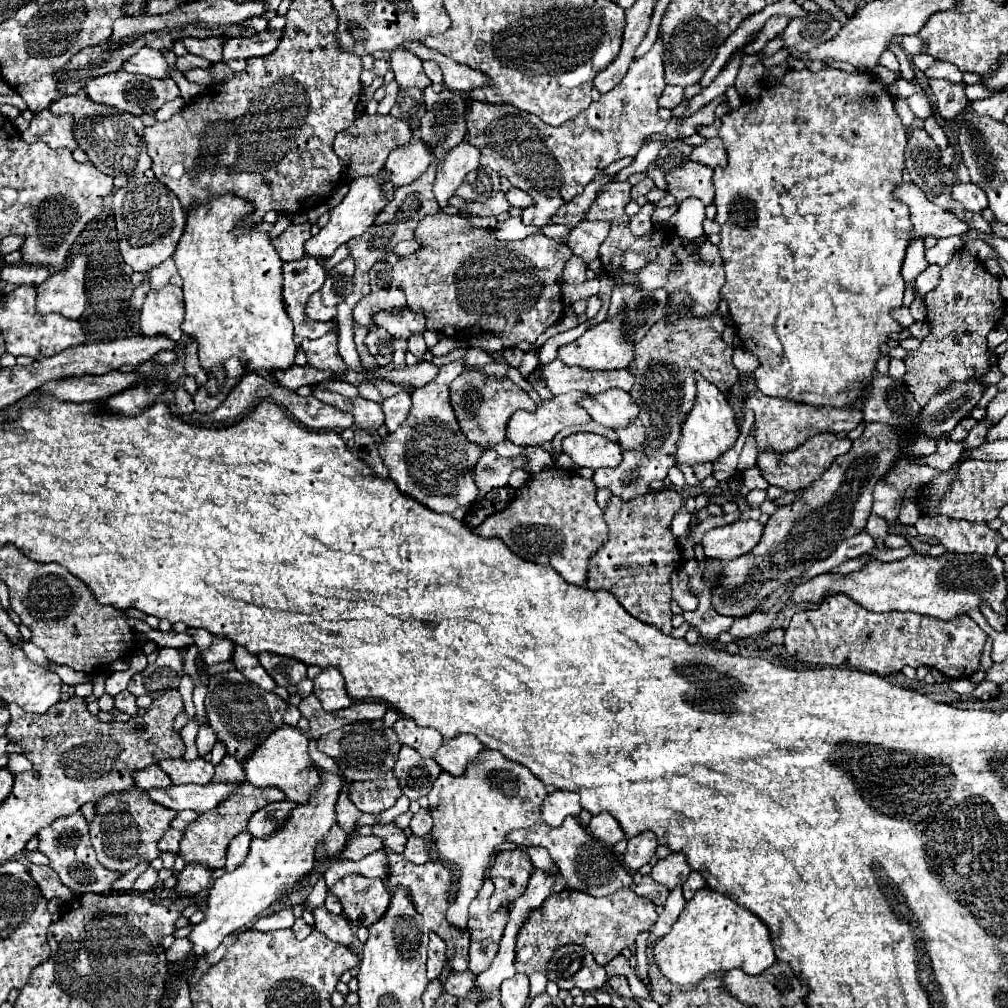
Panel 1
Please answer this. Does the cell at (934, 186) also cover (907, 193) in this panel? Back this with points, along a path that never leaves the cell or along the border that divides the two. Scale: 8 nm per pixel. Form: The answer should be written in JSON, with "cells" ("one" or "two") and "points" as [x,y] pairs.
{"cells":"two","points":[[912,182],[919,186],[933,204],[951,211],[959,220],[965,221],[968,230]]}

